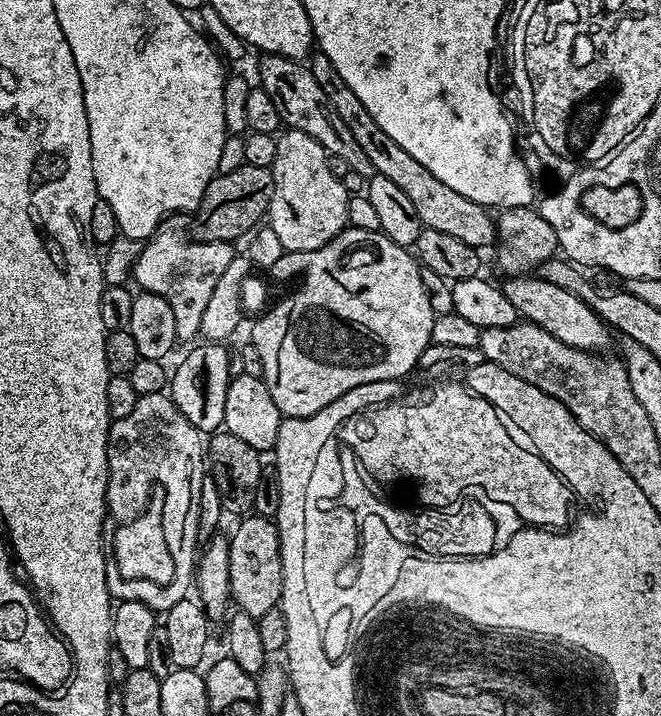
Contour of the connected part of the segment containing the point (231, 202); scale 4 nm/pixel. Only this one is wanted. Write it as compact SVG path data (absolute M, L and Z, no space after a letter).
M244 163L231 174L217 174L210 186L206 186L202 202L191 213L192 239L202 242L236 242L239 236L247 237L267 217L273 194L274 178L271 167L263 168Z

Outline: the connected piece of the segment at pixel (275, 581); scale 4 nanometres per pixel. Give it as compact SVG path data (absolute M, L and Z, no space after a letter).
M255 514L245 515L240 525L230 533L229 590L231 603L246 614L259 618L266 610L277 607L282 594L282 562L284 551L278 546L275 519Z

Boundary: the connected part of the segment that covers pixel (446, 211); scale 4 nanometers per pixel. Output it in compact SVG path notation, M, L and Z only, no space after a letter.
M315 51L311 55L308 67L322 90L324 90L324 94L329 98L332 107L342 118L342 122L348 126L352 136L362 147L364 154L370 159L377 175L388 178L390 182L397 183L405 191L406 198L409 198L410 202L413 203L414 210L417 211L423 227L441 231L442 234L453 235L477 250L484 250L486 246L493 247L497 243L496 223L489 209L483 204L478 204L472 199L466 198L465 195L458 194L446 183L434 178L434 174L431 174L430 170L426 170L426 166L423 166L413 155L403 150L402 146L398 146L378 126L378 122L371 118L370 112L366 110L358 96L343 81L342 76L334 68L334 64L326 58L324 52Z

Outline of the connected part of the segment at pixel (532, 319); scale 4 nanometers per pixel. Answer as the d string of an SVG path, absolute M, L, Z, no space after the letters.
M535 274L508 276L505 281L502 287L517 317L527 323L542 326L546 334L554 334L554 338L558 338L558 342L566 342L566 346L574 346L583 352L603 353L607 349L604 347L611 342L613 333L599 314L589 304L582 302L580 297L551 282L543 281Z

